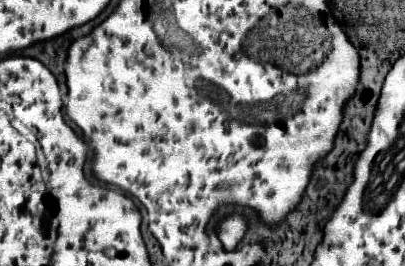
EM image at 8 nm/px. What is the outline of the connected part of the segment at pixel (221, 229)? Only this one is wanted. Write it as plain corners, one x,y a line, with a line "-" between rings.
230,215
218,225
218,237
224,247
236,247
246,233
246,221
240,215

